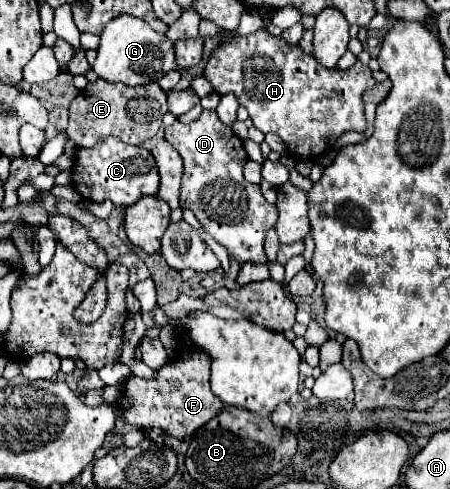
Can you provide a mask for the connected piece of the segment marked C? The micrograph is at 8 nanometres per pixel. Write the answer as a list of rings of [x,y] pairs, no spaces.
[[[106,137],[100,139],[94,147],[78,147],[76,159],[72,165],[72,187],[92,203],[112,201],[120,209],[128,209],[138,199],[146,195],[156,195],[158,191],[158,167],[150,151],[126,145],[120,139]]]

